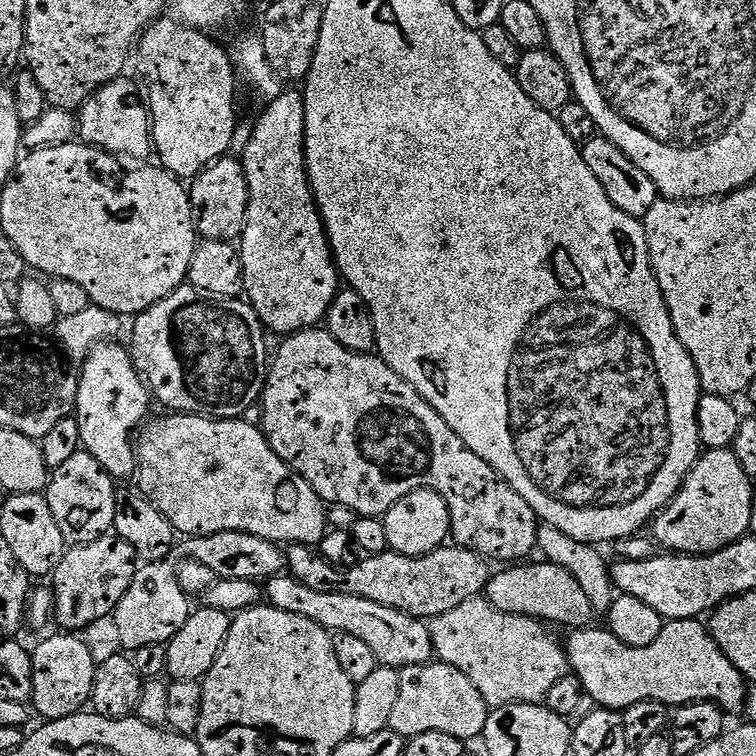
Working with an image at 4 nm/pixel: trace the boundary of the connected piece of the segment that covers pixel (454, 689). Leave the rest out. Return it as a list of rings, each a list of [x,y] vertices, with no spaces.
[[[429,662],[399,669],[398,703],[390,714],[388,727],[405,738],[418,734],[430,734],[430,730],[442,730],[442,734],[454,734],[465,742],[483,737],[488,721],[489,706],[478,694],[478,686],[449,664]]]

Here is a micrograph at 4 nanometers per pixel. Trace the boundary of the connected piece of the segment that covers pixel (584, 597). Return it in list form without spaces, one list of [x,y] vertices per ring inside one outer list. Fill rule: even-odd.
[[[516,562],[511,566],[501,567],[504,568],[501,572],[493,571],[488,577],[487,600],[506,614],[530,616],[537,622],[547,622],[549,625],[561,624],[564,630],[579,630],[589,627],[593,623],[592,616],[594,617],[592,597],[586,594],[586,590],[582,590],[576,575],[570,570],[566,570],[560,564],[549,564],[547,562],[539,562],[540,564],[532,563]]]

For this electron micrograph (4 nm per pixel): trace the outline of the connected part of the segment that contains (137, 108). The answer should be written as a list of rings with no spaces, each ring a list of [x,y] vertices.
[[[129,78],[112,80],[85,102],[78,112],[78,136],[93,148],[124,156],[144,156],[153,151],[152,117],[142,88]]]

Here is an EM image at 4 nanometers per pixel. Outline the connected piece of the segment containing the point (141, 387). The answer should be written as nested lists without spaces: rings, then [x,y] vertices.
[[[105,342],[96,344],[94,350],[82,361],[82,367],[78,375],[78,398],[76,399],[76,410],[74,417],[81,430],[80,442],[83,451],[93,456],[103,468],[111,474],[112,479],[117,482],[124,482],[128,475],[136,472],[136,453],[133,441],[128,441],[128,435],[135,433],[149,419],[148,407],[153,407],[154,397],[148,391],[148,386],[144,382],[144,377],[134,366],[132,353],[127,347],[124,348],[120,342]]]

